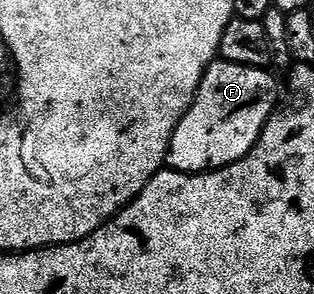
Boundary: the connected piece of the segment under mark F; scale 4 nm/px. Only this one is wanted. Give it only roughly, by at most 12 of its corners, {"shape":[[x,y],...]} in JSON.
{"shape":[[219,58],[168,147],[173,172],[241,160],[278,111],[267,68]]}

